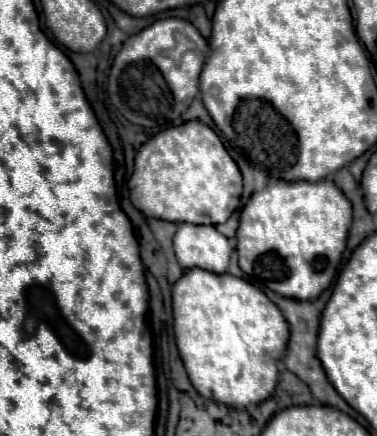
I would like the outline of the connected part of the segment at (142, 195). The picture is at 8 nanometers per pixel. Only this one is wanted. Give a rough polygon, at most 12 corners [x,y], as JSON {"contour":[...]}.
{"contour":[[208,125],[140,147],[128,189],[146,217],[218,225],[242,175]]}

